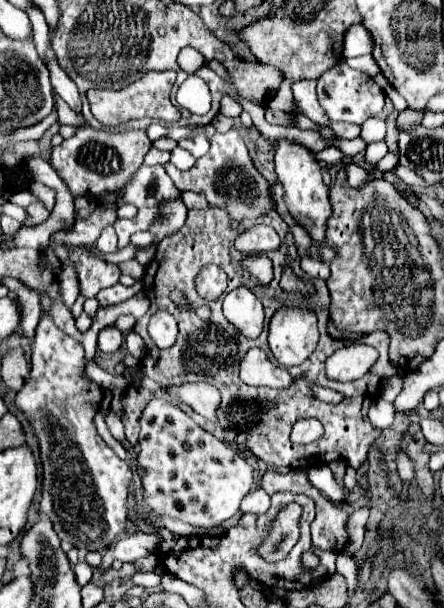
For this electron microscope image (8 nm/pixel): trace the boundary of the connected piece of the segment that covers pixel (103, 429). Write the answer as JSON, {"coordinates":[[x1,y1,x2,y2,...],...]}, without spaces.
{"coordinates":[[98,412,94,417,95,427,97,429,97,433,99,433,100,437,115,451,117,456,124,460,128,456,127,450,118,442,110,433,108,426,106,425,104,415,101,412]]}

